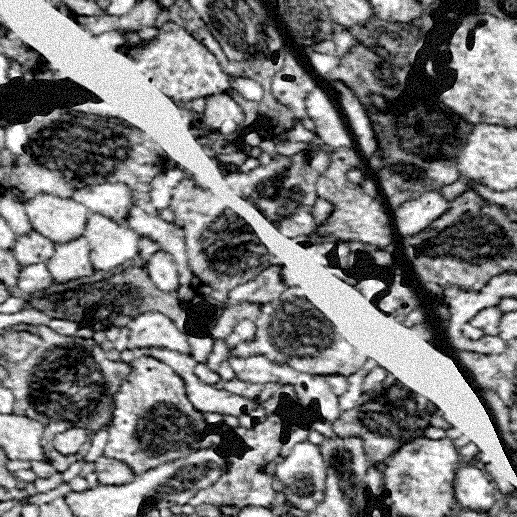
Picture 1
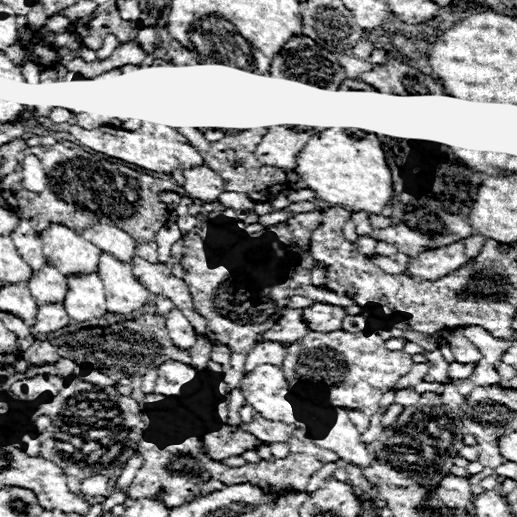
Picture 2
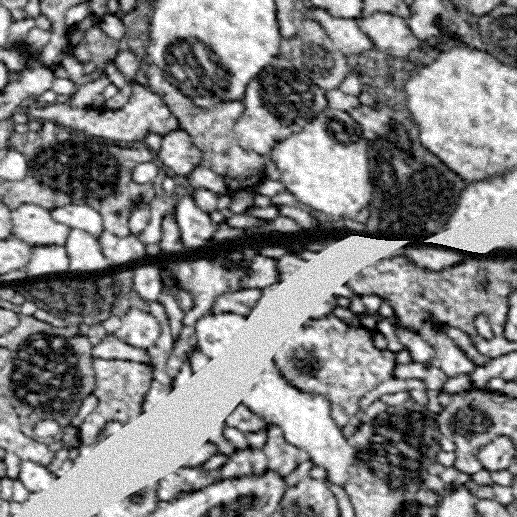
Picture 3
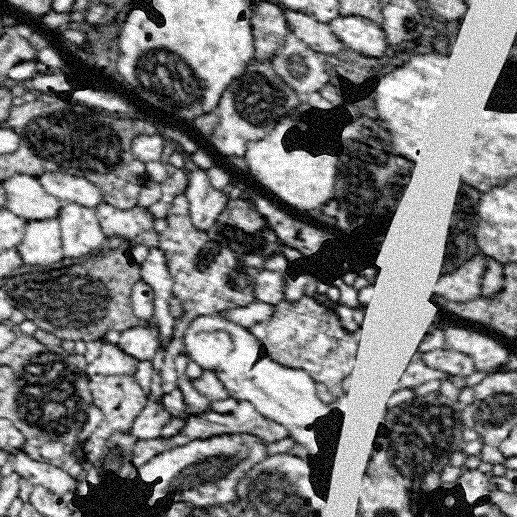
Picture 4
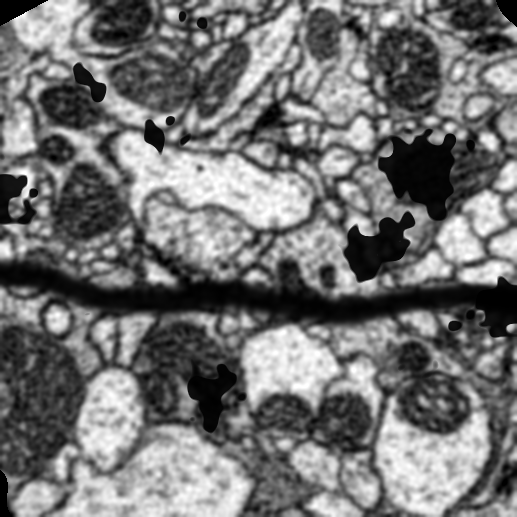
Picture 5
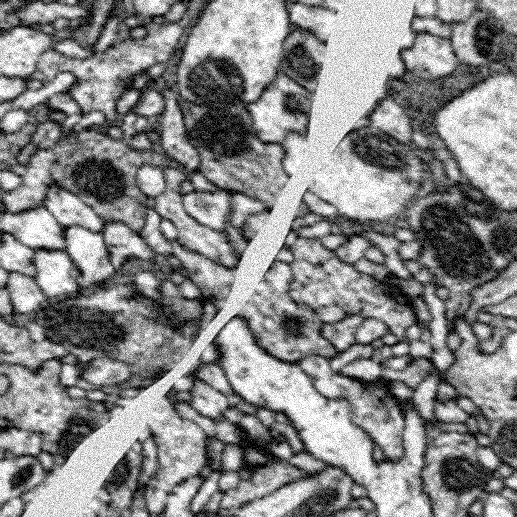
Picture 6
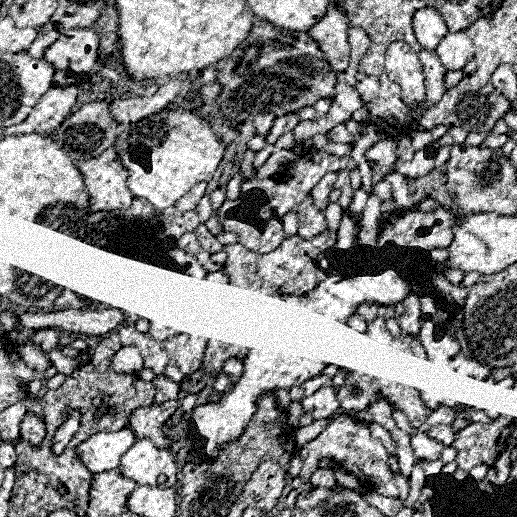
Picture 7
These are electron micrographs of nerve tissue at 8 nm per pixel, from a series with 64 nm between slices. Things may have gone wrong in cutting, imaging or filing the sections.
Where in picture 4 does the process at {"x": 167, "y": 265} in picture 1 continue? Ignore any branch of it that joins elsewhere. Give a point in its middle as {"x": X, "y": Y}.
{"x": 143, "y": 305}

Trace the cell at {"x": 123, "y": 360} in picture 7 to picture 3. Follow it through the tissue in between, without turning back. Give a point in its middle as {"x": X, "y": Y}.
{"x": 146, "y": 172}

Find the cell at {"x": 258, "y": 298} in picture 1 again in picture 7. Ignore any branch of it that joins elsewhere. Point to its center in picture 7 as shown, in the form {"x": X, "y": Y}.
{"x": 312, "y": 222}

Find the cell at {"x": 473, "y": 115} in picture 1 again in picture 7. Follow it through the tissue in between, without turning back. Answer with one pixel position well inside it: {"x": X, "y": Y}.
{"x": 182, "y": 11}

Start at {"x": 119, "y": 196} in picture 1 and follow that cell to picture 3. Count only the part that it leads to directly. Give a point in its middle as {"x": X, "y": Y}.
{"x": 77, "y": 216}

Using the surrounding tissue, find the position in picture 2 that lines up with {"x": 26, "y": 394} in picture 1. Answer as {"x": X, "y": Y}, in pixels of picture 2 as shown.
{"x": 53, "y": 439}

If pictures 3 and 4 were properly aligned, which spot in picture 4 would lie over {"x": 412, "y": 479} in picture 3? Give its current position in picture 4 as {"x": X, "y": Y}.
{"x": 427, "y": 471}

